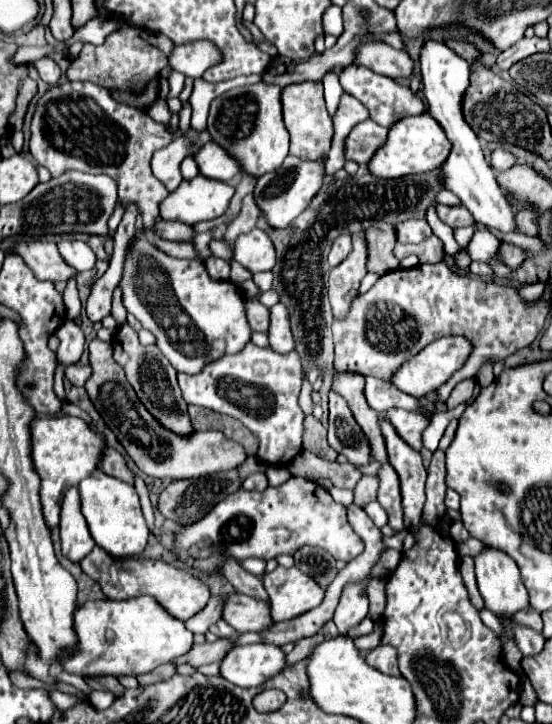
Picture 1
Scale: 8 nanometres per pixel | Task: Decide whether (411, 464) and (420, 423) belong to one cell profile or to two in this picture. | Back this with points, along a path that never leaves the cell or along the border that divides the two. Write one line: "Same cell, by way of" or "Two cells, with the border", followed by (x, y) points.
Two cells, with the border (384, 414), (385, 419), (392, 423), (393, 429), (400, 435), (400, 438), (414, 448), (414, 450), (420, 451)

